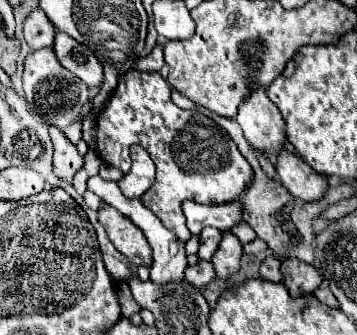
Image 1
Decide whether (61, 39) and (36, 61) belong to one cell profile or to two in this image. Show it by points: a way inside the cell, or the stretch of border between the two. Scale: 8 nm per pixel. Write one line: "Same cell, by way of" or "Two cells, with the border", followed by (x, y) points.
Two cells, with the border (53, 49), (59, 62), (71, 74), (81, 79), (90, 89)

